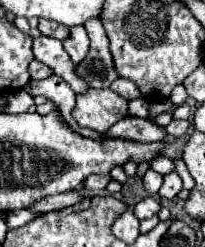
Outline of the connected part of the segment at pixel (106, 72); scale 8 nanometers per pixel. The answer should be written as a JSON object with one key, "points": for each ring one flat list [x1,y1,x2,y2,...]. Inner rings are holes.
{"points":[[88,19,84,23,90,37,88,57,80,63,78,73,96,89,108,89,114,79,118,79,112,55,108,51,108,35,100,19]]}

